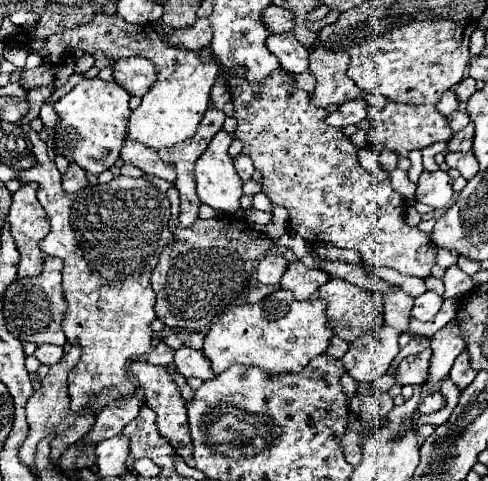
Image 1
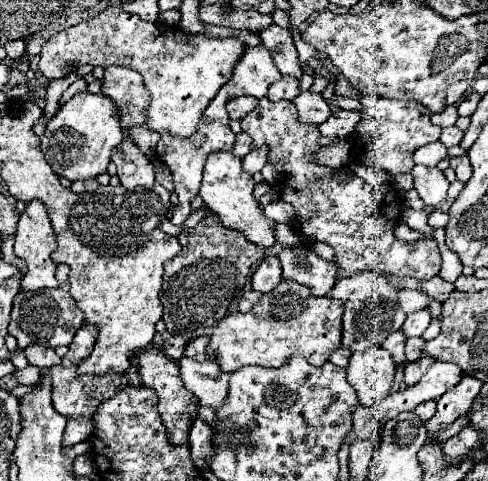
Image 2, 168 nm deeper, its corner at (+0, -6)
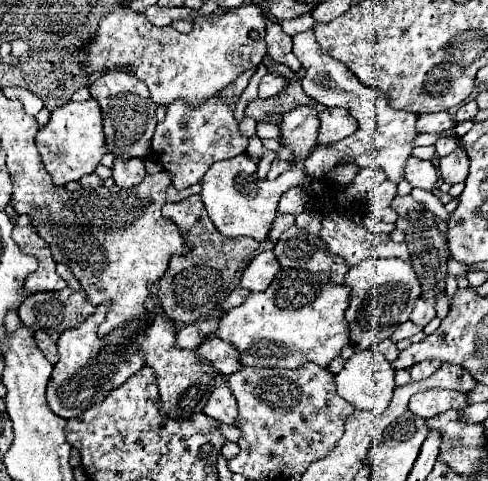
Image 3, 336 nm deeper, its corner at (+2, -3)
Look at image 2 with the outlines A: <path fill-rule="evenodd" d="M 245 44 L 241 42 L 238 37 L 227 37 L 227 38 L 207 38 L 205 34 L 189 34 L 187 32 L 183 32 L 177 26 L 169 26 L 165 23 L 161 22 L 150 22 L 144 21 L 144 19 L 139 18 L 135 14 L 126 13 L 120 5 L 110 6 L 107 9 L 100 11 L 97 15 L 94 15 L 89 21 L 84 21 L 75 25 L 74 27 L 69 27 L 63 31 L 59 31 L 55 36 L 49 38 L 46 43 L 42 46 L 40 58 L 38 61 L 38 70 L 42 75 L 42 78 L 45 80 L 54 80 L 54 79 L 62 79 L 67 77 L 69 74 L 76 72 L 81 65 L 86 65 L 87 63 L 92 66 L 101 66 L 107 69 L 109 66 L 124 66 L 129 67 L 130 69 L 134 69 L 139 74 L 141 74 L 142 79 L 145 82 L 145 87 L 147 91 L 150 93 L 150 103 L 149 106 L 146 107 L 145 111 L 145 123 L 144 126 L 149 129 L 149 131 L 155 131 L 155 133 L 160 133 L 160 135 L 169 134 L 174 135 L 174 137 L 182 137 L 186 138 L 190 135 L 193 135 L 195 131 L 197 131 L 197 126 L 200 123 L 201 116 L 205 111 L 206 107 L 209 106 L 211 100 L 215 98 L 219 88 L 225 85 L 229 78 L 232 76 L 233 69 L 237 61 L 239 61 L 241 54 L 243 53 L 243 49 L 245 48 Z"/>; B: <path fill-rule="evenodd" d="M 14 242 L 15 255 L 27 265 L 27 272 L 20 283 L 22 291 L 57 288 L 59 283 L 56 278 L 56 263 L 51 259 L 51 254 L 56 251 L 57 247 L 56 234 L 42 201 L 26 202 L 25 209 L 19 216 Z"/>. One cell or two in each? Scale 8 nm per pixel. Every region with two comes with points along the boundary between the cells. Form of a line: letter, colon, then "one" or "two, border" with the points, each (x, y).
A: one
B: one

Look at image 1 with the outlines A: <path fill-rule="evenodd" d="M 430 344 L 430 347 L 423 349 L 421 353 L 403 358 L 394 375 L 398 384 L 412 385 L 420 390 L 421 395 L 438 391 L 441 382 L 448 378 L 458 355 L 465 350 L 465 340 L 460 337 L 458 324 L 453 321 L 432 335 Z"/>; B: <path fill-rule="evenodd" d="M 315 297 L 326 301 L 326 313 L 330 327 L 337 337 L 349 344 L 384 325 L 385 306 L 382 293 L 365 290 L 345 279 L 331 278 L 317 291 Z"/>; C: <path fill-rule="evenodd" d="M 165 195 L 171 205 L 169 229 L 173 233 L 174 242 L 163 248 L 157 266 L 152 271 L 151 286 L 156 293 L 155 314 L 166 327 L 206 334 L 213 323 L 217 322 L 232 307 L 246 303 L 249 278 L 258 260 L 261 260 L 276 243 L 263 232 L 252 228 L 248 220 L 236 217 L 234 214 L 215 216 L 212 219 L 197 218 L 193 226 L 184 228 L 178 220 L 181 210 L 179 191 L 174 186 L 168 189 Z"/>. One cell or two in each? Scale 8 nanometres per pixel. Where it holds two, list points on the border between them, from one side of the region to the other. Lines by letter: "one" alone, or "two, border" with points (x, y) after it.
A: two, border (430, 347), (430, 360), (420, 389)
B: one
C: one

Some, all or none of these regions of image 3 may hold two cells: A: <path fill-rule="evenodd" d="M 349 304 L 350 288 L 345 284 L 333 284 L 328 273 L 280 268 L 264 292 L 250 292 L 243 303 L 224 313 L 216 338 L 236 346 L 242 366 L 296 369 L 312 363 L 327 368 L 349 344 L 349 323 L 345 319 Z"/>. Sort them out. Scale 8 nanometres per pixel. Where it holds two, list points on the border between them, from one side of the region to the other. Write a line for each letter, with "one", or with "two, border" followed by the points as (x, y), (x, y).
A: one

